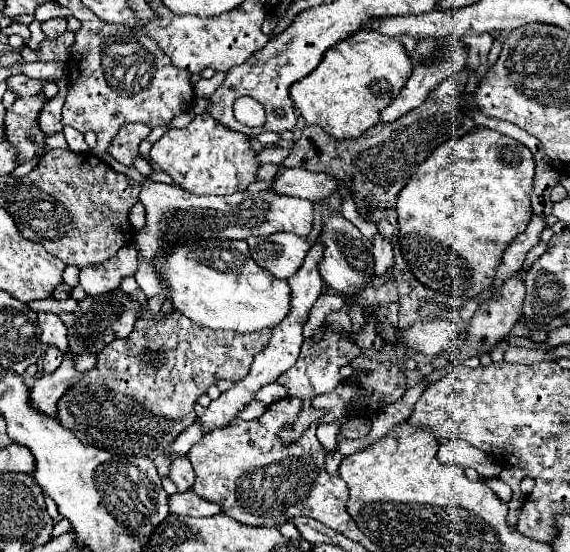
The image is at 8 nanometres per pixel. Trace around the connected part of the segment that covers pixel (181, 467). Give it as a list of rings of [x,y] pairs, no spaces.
[[[187,459],[185,461],[175,461],[173,463],[173,469],[169,473],[169,479],[177,485],[177,489],[181,493],[191,491],[193,481],[195,481],[195,473],[193,473],[193,467],[189,465],[189,461]]]

